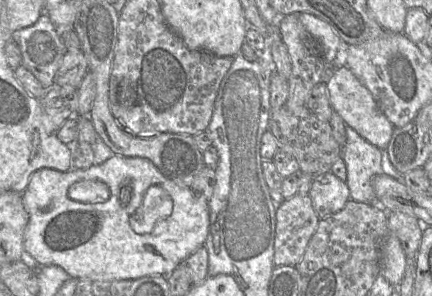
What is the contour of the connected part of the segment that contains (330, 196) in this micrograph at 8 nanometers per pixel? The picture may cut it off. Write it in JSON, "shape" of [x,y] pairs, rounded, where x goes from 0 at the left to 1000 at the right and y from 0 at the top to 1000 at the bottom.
{"shape":[[[766,578],[727,601],[715,662],[741,740],[787,713],[810,676],[803,618]]]}

